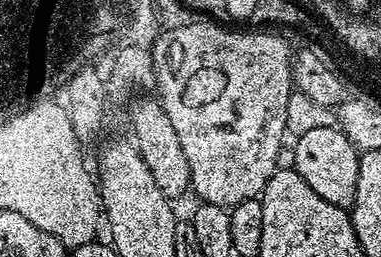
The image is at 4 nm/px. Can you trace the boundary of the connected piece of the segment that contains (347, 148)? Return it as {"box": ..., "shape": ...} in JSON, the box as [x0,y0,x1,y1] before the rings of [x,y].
{"box":[291,125,360,210],"shape":[[[331,125],[314,127],[314,131],[299,134],[295,141],[291,161],[296,174],[306,179],[306,187],[310,187],[310,191],[315,191],[317,195],[322,195],[326,203],[334,203],[340,209],[351,210],[356,201],[360,166],[360,153],[352,140],[339,127]]]}

